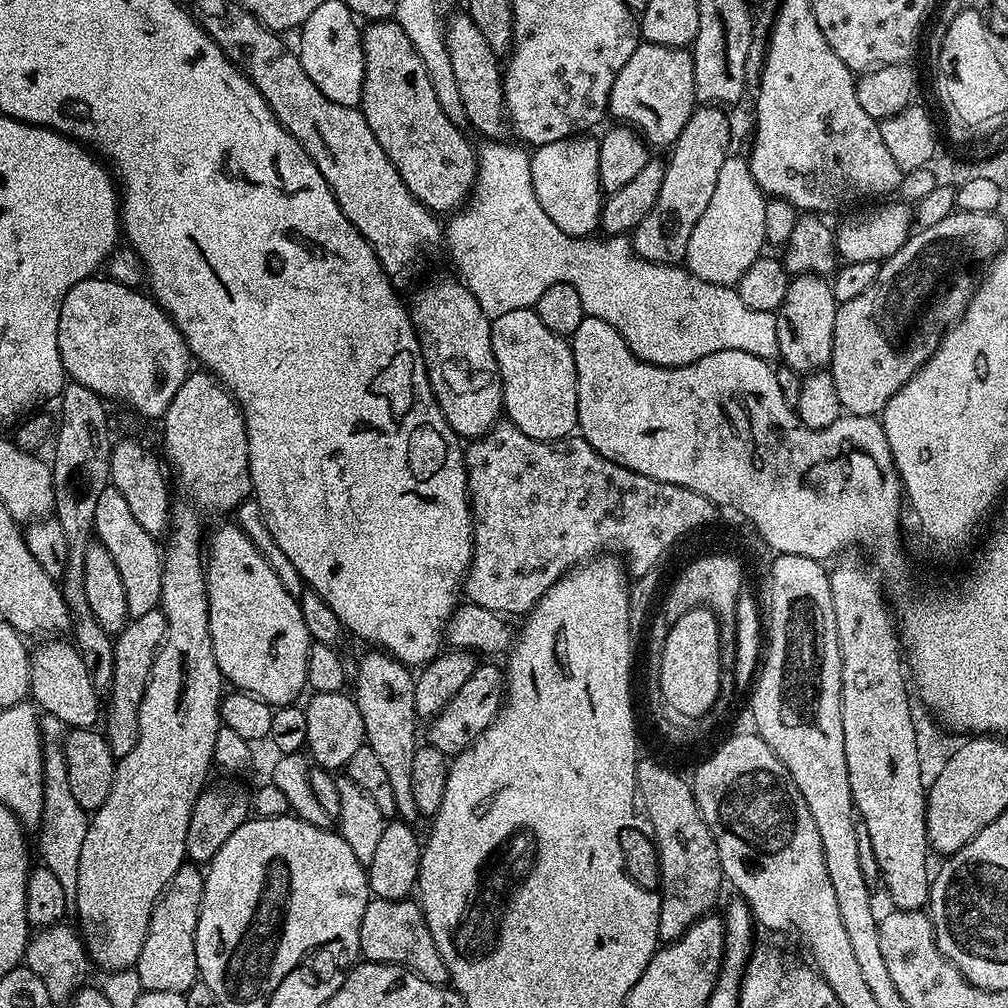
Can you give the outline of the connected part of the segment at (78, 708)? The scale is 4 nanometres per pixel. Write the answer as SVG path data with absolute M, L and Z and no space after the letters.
M52 638L31 653L32 687L30 696L45 713L54 715L69 729L90 728L101 719L102 700L76 645L64 638Z

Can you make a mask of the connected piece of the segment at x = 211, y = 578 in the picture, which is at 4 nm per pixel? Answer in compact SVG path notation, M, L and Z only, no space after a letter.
M239 523L224 524L216 533L209 535L206 540L206 567L204 577L206 578L206 590L208 591L208 617L210 618L210 638L214 646L214 658L218 662L218 670L225 681L232 683L233 689L248 692L252 696L258 697L259 700L265 700L266 703L273 706L283 706L286 704L295 704L301 698L300 691L305 691L308 683L308 649L310 647L310 637L306 630L306 622L302 618L300 601L295 595L288 593L286 585L280 581L281 573L266 562L266 558L254 546L254 542L247 534L240 529Z

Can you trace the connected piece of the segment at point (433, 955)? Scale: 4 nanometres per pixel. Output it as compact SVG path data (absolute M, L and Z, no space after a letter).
M369 899L366 914L362 914L360 927L360 954L373 964L401 964L417 972L426 982L447 985L449 983L446 962L430 938L430 926L426 926L424 911L415 899L377 900Z

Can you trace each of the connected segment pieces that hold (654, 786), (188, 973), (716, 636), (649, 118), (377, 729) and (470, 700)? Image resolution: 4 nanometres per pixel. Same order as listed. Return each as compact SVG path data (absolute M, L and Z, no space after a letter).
M656 760L636 761L636 795L642 805L642 811L647 816L652 827L652 836L656 841L656 850L660 853L660 917L658 918L658 934L661 941L671 942L677 940L695 920L709 915L720 896L720 884L725 883L724 871L718 858L718 846L702 818L692 797L692 786L687 779L684 780L672 768L659 764Z
M191 862L181 864L154 906L150 926L146 930L146 942L142 942L142 954L138 954L134 965L143 991L186 993L190 986L198 983L200 971L196 957L196 931L204 897L204 878L205 873L197 865Z
M692 609L672 622L660 656L658 691L662 700L688 718L705 716L719 694L720 654L720 621L711 609Z
M641 42L631 54L629 61L622 66L621 72L614 78L613 88L609 90L607 111L612 116L616 115L621 125L636 129L653 149L667 149L676 141L678 134L682 134L682 126L686 126L697 104L691 51Z
M368 651L372 652L366 653L360 660L360 669L356 672L356 692L354 691L354 699L364 723L364 739L367 747L378 754L378 759L386 770L390 787L394 790L396 816L405 822L416 822L421 819L421 814L418 806L414 806L414 790L410 787L410 774L418 747L418 717L414 706L416 676L409 665L394 659L387 652Z
M477 663L474 674L466 678L462 685L462 690L454 694L454 698L449 704L433 716L427 725L428 737L427 743L434 745L442 754L449 758L455 758L462 750L466 750L494 722L494 718L500 712L500 705L504 703L504 693L506 691L506 676L496 664Z

